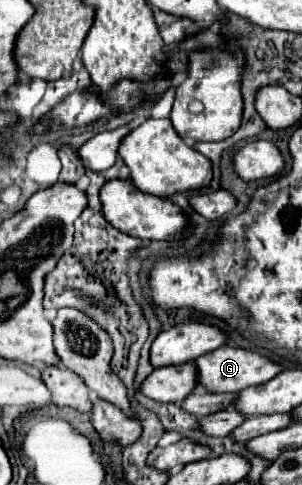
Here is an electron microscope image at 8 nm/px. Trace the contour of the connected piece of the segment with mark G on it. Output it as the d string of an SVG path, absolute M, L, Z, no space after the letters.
M222 346L214 352L202 354L194 360L194 364L198 368L198 384L204 386L206 392L212 392L212 394L216 394L216 392L236 394L242 388L264 384L266 380L272 380L278 372L282 372L282 366L278 366L270 358L264 358L256 352L248 352L242 348L234 348L234 346Z

